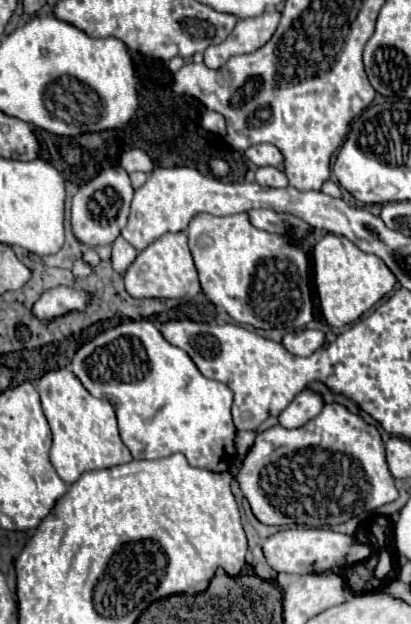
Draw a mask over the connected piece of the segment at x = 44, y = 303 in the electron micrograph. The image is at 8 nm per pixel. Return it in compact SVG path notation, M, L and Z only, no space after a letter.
M54 286L42 292L42 296L34 302L32 314L42 324L48 324L56 316L84 310L90 302L92 302L92 294L86 290L76 290L70 286Z

